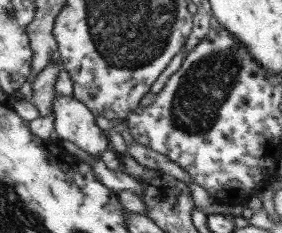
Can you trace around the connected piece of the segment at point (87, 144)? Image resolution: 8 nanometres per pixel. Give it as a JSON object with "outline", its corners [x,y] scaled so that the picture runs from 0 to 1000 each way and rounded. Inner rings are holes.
{"outline":[[[206,408],[188,451],[191,554],[209,601],[241,601],[319,665],[394,639],[387,579],[340,532],[319,464],[266,412]]]}

